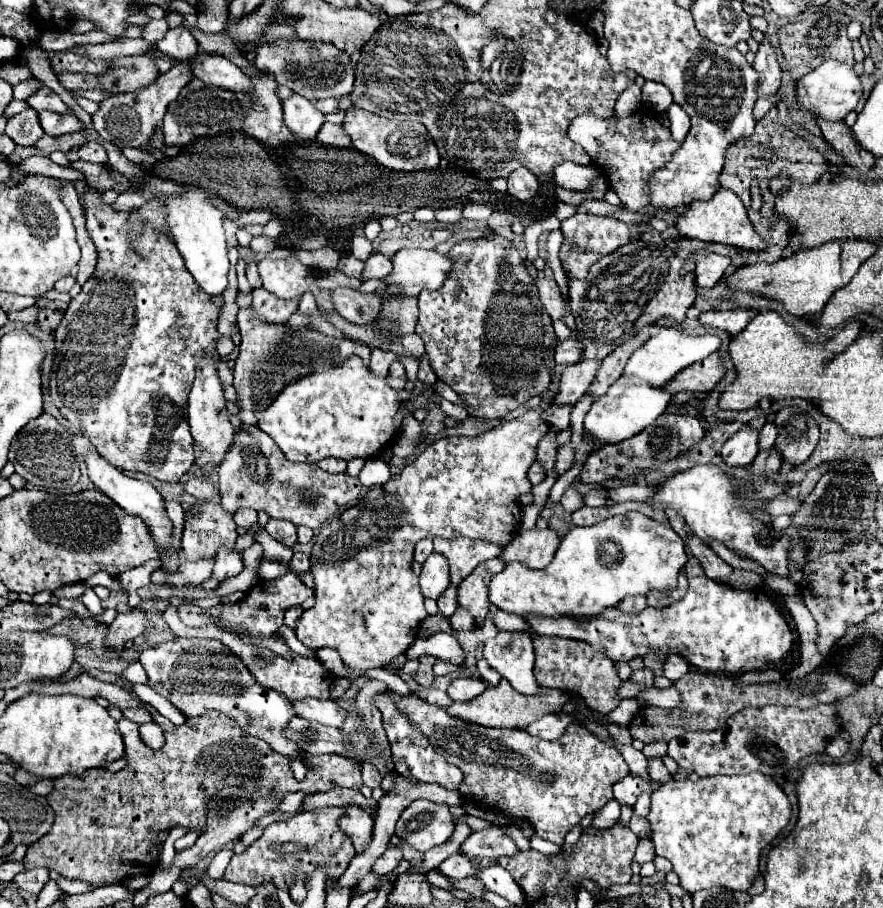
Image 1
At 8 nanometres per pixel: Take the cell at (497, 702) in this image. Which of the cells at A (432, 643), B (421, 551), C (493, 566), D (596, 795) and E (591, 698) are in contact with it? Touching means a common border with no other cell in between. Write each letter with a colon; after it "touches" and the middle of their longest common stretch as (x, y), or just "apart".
A: apart
B: apart
C: apart
D: touches (480, 724)
E: touches (557, 688)

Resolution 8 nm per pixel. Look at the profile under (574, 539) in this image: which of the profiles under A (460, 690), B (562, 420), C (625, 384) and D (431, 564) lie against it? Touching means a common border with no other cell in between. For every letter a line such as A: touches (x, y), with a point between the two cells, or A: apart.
A: apart
B: apart
C: apart
D: apart

